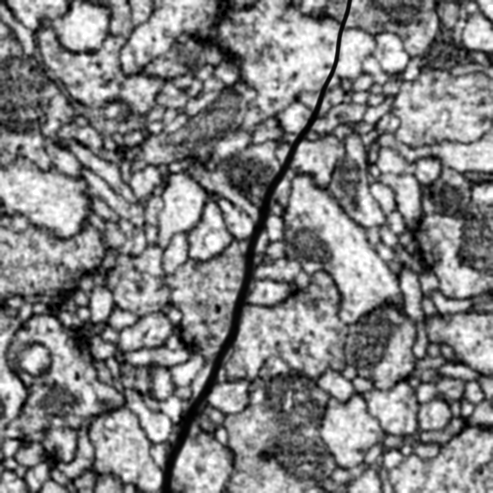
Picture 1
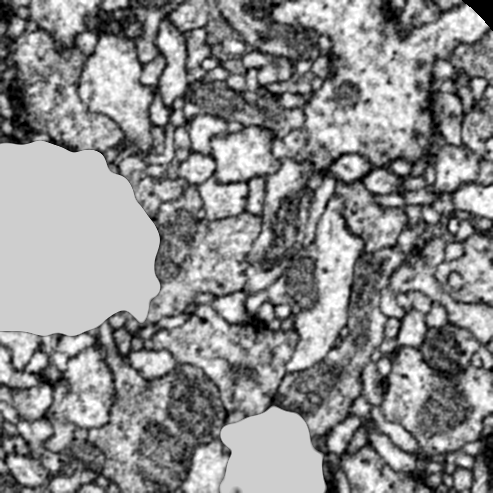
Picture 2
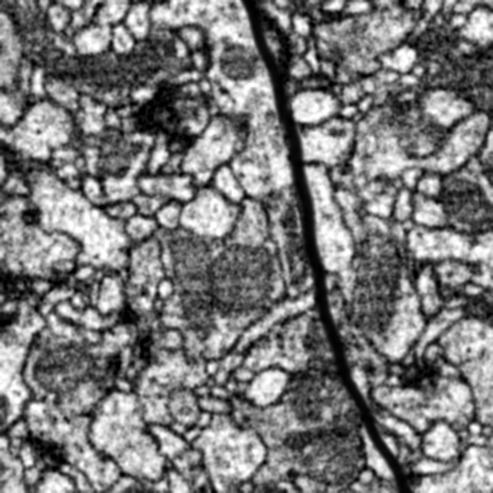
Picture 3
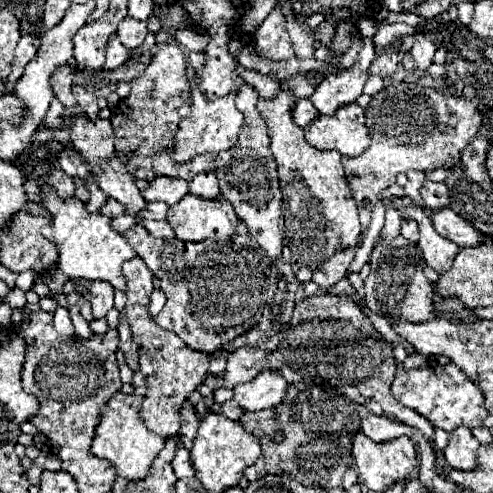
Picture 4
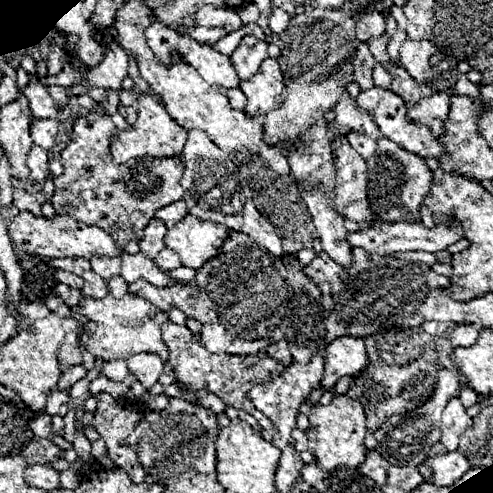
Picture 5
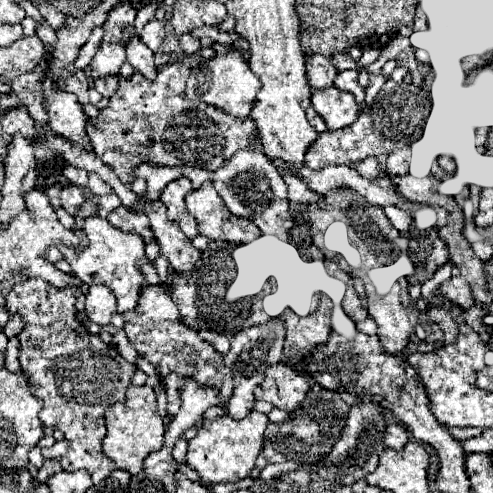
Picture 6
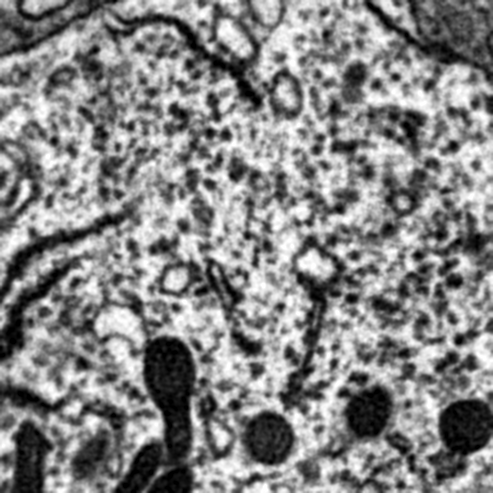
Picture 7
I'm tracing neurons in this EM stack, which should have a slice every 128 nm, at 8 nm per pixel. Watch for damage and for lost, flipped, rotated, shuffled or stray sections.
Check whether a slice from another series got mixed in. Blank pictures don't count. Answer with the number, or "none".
7

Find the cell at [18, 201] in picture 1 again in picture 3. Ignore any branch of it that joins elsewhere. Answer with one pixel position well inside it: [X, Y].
[103, 242]

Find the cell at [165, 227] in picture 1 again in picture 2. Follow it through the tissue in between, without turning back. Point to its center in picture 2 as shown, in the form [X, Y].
[241, 158]

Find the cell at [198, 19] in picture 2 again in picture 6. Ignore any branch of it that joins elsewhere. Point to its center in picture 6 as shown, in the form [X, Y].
[88, 53]

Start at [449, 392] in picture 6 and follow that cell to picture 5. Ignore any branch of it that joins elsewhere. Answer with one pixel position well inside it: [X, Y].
[490, 264]

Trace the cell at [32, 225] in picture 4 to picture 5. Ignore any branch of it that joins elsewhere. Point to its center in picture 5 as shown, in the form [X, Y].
[70, 353]

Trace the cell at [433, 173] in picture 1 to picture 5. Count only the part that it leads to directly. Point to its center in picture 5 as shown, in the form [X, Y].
[388, 109]

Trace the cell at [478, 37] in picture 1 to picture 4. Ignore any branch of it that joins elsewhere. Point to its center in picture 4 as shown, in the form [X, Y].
[490, 22]

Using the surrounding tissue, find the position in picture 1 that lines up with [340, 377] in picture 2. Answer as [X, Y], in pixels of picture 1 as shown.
[392, 284]

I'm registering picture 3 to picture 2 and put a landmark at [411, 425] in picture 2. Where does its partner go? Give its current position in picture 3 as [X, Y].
[479, 282]

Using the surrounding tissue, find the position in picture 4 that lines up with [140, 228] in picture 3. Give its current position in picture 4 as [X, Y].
[130, 232]

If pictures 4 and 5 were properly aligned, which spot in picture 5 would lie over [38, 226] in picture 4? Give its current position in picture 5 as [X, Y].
[61, 336]

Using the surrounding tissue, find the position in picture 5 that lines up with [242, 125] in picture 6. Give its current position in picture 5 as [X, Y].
[182, 145]

